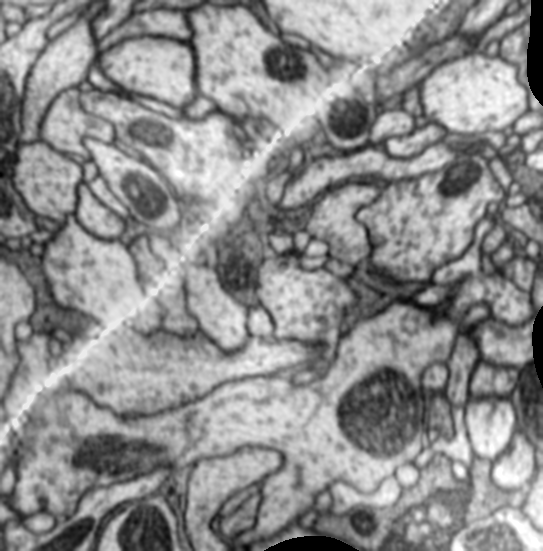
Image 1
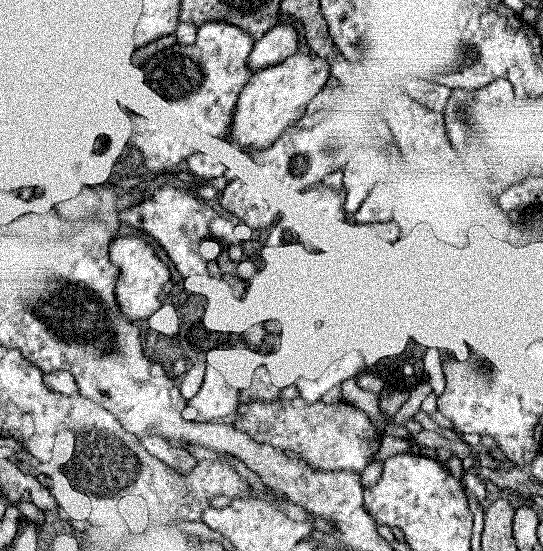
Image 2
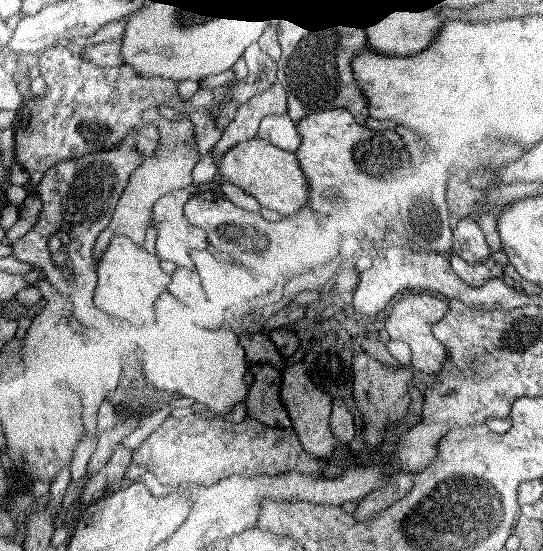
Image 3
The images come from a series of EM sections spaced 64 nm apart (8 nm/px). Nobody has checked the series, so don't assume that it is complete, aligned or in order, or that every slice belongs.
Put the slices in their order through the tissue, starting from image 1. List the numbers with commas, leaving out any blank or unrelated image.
1, 3, 2

